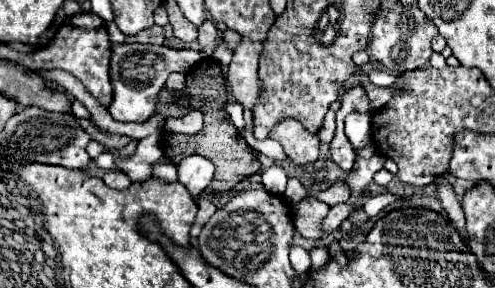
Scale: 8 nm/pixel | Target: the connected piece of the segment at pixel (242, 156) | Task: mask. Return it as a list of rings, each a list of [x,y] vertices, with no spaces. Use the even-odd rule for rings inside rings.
[[[205,59],[191,73],[187,73],[187,89],[183,91],[189,97],[189,107],[203,113],[203,117],[205,117],[203,129],[197,135],[181,135],[181,133],[165,135],[163,151],[175,163],[185,159],[185,155],[201,155],[215,165],[215,175],[213,175],[215,181],[225,181],[227,185],[237,185],[245,177],[259,173],[261,163],[259,163],[259,159],[253,157],[249,145],[237,135],[237,129],[225,111],[225,105],[229,103],[229,95],[227,95],[223,73],[205,71],[205,69],[221,69],[221,67],[215,59]]]

